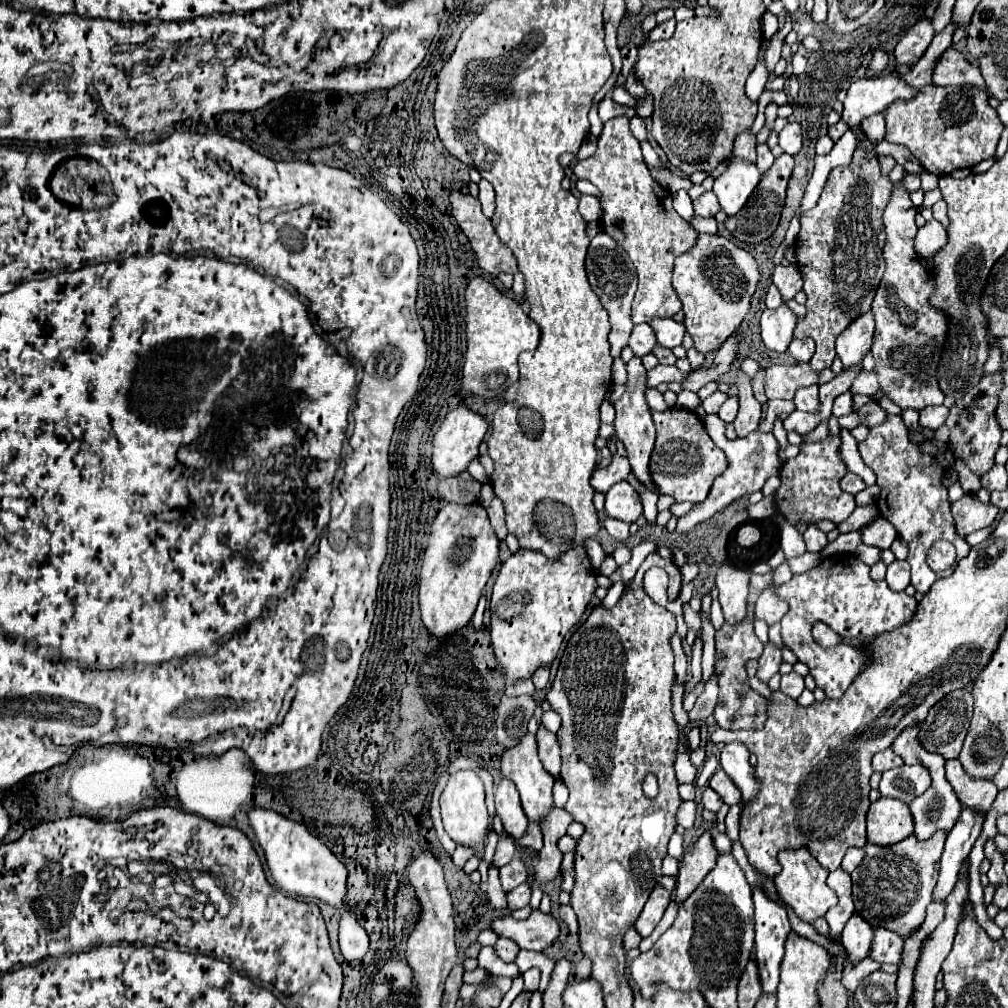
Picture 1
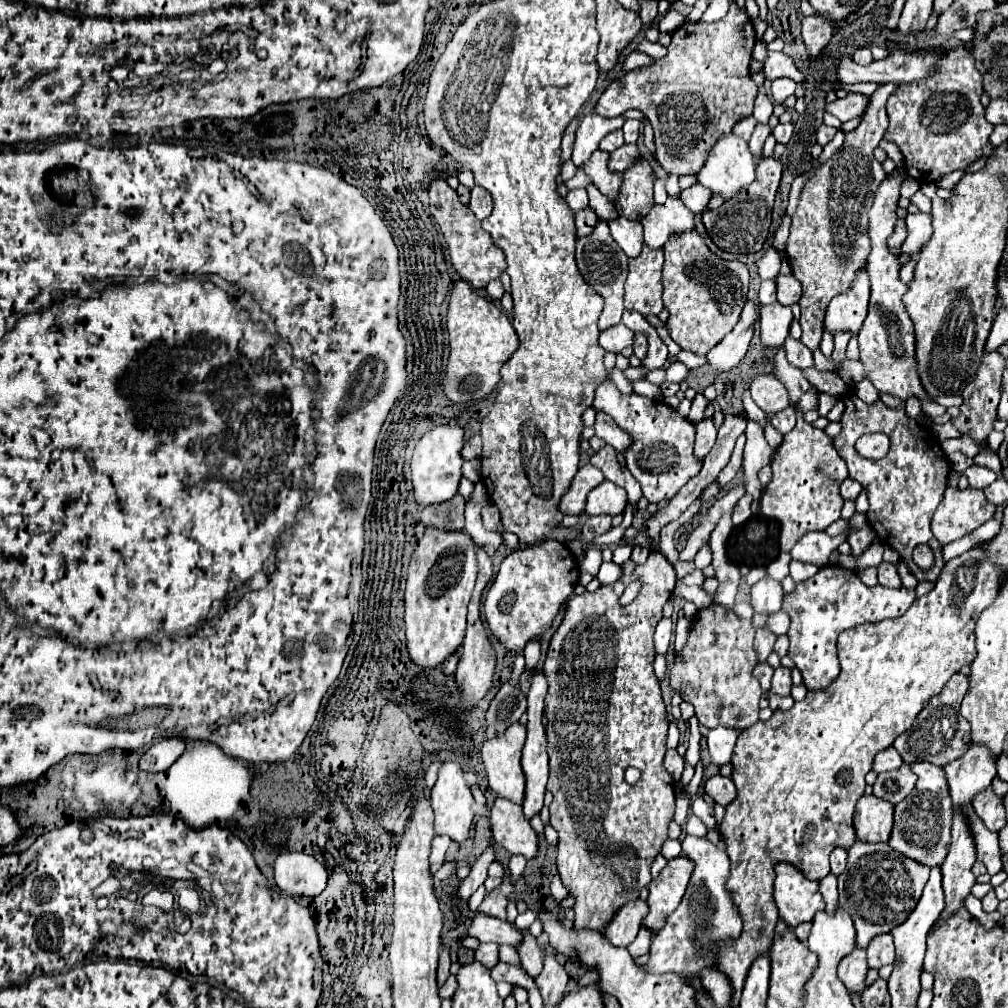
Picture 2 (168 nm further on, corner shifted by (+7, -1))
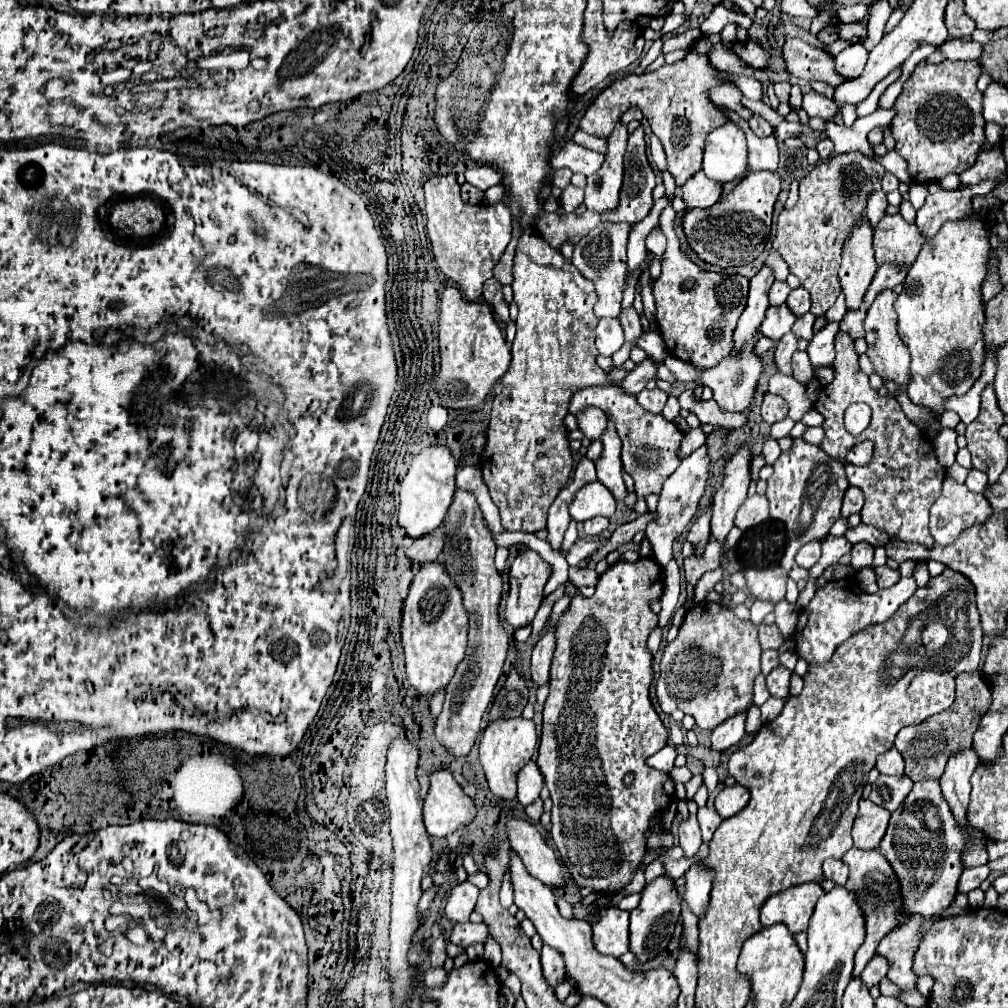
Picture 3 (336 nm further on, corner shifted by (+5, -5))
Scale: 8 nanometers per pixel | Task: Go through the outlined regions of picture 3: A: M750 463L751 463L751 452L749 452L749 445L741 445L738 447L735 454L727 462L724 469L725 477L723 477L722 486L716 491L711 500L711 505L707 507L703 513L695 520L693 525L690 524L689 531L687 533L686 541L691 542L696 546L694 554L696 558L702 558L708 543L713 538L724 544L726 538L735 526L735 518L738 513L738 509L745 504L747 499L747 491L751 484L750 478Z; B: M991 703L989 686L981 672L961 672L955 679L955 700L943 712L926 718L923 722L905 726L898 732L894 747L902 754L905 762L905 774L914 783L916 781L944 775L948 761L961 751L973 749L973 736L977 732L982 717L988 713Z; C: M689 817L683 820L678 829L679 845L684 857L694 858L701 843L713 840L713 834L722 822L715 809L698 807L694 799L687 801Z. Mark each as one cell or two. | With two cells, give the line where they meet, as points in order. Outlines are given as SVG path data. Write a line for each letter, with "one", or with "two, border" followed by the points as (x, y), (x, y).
A: two, border (710, 506), (709, 526), (711, 538)
B: one
C: two, border (699, 807), (695, 815), (702, 841)

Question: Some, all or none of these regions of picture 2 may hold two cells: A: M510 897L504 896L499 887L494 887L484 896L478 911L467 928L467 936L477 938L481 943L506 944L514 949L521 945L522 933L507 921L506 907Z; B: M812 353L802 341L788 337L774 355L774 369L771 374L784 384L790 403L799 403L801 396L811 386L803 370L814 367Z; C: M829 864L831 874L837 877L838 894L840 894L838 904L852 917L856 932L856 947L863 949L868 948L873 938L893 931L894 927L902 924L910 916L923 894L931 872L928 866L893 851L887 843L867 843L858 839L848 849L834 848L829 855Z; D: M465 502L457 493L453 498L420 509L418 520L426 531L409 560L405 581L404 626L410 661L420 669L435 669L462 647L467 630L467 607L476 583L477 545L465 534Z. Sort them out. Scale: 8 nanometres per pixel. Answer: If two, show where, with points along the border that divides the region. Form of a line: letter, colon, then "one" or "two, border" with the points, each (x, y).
A: two, border (476, 911), (491, 915), (506, 921)
B: two, border (783, 345), (787, 361), (802, 370)
C: two, border (846, 849), (845, 868), (837, 877)
D: two, border (426, 529), (428, 527), (435, 527), (441, 530), (462, 531)

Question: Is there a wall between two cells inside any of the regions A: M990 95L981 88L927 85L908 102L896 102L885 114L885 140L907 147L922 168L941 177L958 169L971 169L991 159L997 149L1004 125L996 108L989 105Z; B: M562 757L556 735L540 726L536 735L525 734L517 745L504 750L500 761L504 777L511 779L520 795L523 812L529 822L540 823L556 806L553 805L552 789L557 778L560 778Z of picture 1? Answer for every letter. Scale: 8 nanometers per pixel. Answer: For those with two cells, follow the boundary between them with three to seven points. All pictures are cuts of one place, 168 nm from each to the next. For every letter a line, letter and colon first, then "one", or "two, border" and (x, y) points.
A: one
B: two, border (536, 735), (537, 754), (540, 763), (556, 778)

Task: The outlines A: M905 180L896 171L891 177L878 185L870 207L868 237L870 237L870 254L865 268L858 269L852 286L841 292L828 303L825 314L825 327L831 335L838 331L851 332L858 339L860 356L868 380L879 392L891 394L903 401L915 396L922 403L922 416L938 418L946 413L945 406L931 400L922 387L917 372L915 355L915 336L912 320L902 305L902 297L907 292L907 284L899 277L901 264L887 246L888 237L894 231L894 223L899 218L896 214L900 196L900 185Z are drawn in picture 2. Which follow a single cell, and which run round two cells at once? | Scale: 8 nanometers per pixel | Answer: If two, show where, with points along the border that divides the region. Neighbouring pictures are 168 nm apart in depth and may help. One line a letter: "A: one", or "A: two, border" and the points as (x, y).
A: two, border (865, 268), (870, 283), (867, 314), (861, 323), (861, 327), (854, 335)

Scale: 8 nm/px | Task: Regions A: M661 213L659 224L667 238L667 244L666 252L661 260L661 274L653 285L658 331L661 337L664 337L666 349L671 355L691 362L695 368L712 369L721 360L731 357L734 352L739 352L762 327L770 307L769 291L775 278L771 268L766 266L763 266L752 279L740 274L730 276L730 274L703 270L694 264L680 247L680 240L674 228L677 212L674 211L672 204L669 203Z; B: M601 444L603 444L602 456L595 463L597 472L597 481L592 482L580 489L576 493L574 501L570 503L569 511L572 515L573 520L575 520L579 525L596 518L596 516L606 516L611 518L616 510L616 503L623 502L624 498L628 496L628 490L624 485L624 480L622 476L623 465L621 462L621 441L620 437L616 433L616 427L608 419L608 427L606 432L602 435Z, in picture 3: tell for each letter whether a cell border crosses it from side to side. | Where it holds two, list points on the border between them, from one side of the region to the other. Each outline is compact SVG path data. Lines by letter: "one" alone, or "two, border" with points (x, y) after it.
A: two, border (749, 279), (745, 307), (736, 322), (732, 335), (732, 349), (734, 351)
B: two, border (597, 481), (608, 490), (617, 501)

